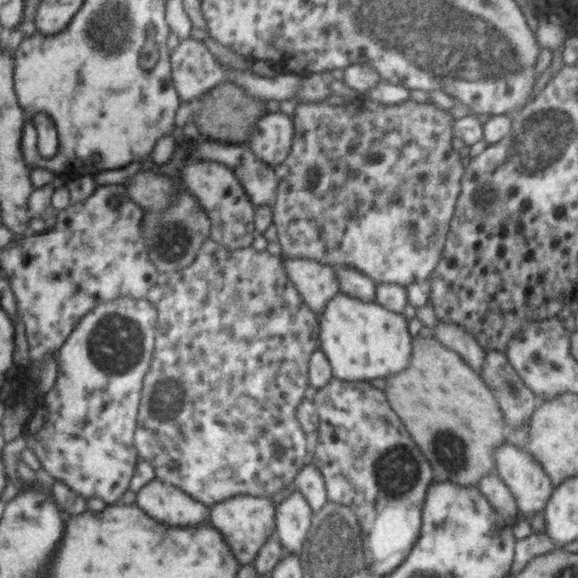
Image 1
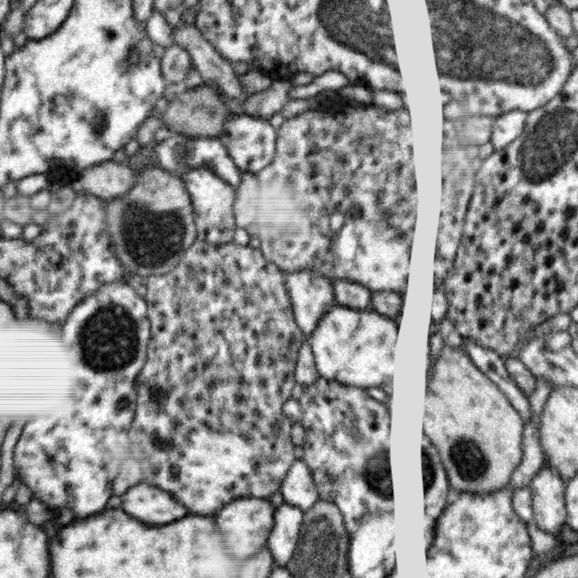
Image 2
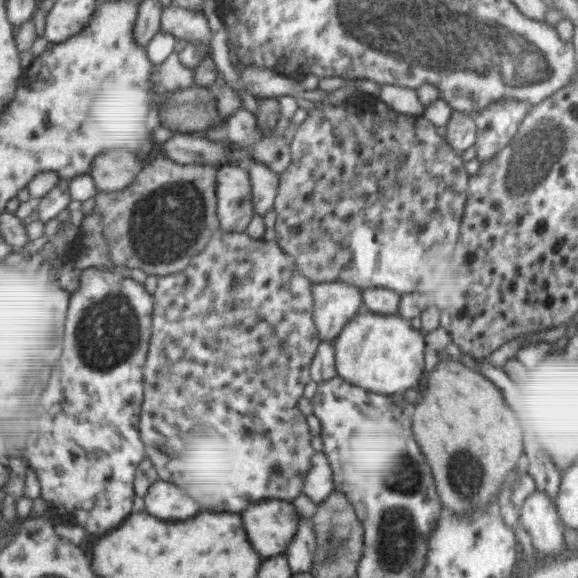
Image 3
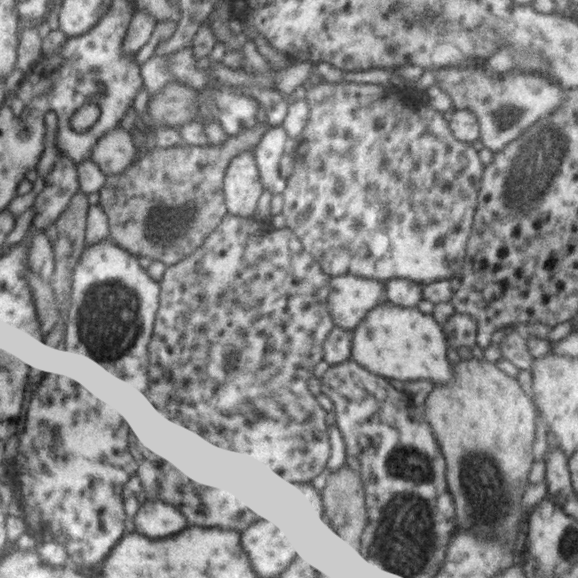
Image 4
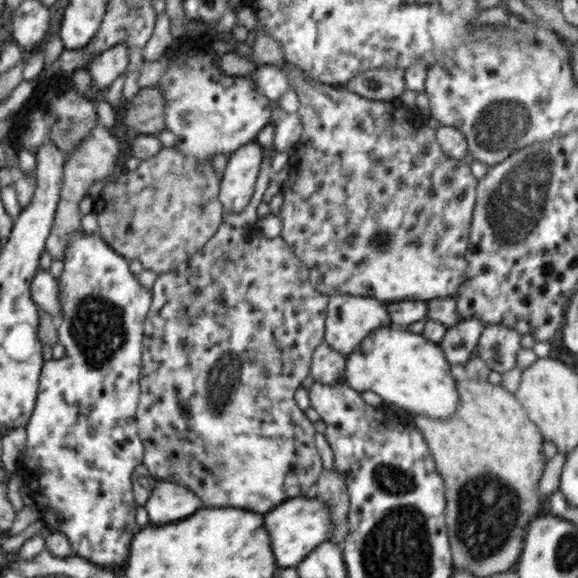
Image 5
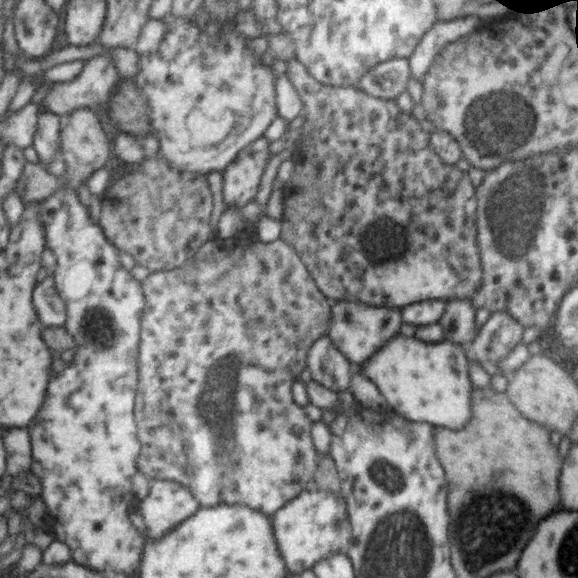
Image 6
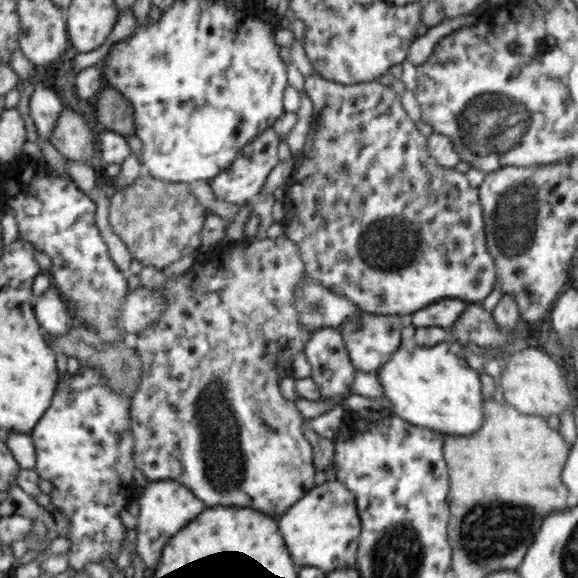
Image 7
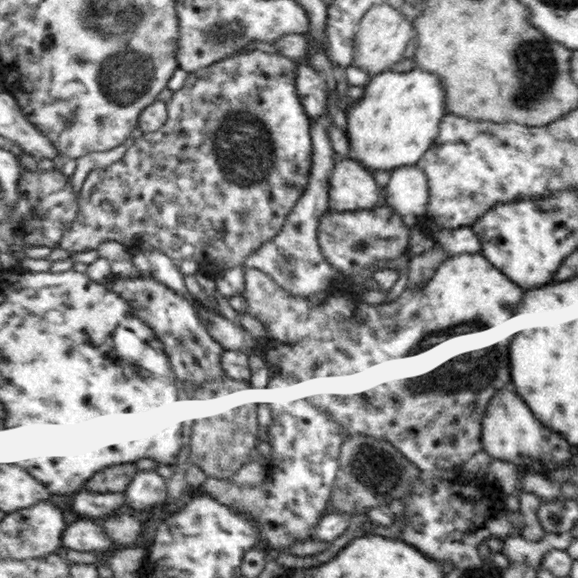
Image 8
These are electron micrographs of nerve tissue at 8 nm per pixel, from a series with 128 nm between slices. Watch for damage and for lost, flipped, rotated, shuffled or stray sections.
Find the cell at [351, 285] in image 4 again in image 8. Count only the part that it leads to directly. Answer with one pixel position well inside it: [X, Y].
[351, 186]

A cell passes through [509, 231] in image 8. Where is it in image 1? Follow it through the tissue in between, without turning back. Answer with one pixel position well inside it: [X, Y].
[248, 522]

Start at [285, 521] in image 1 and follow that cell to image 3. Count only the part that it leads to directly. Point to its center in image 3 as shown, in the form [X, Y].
[301, 554]

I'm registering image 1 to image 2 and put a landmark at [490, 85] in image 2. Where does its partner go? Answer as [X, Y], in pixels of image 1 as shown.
[475, 86]

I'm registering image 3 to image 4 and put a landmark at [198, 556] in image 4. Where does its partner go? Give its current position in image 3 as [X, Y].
[211, 537]

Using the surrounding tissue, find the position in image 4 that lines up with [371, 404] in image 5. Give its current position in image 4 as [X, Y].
[383, 386]

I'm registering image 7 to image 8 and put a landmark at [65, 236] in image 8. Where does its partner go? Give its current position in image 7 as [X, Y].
[328, 66]

